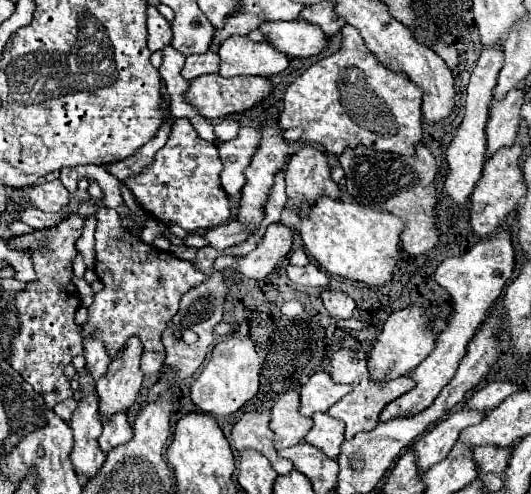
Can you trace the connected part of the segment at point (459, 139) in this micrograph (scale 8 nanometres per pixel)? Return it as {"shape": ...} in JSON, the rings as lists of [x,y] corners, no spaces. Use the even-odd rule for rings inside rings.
{"shape":[[[483,48],[481,56],[477,60],[475,70],[471,72],[469,84],[467,84],[467,106],[465,106],[465,118],[463,122],[453,130],[453,138],[447,146],[447,164],[449,164],[449,172],[445,178],[445,192],[453,198],[453,202],[457,206],[465,206],[471,192],[475,190],[481,172],[483,172],[483,164],[485,164],[485,124],[489,120],[489,104],[491,104],[491,96],[493,96],[493,88],[497,82],[497,74],[501,70],[501,48]]]}

